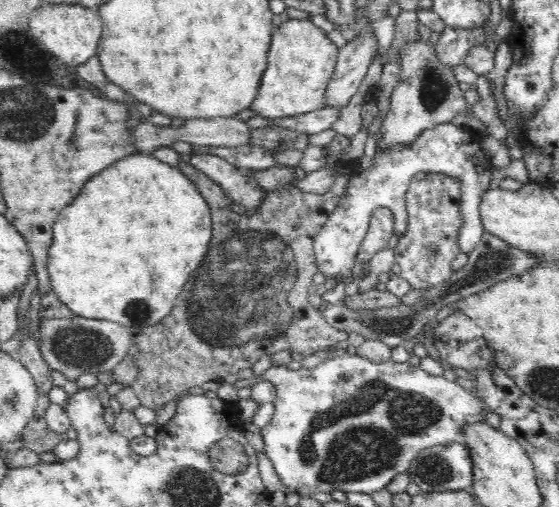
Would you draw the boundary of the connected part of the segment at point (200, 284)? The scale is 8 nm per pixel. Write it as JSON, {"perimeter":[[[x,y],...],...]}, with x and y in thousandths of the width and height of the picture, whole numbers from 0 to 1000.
{"perimeter":[[[639,327],[617,341],[617,357],[610,349],[610,385],[589,385],[589,416],[581,416],[585,393],[578,393],[578,385],[542,379],[528,361],[521,361],[512,373],[481,377],[460,420],[449,426],[429,424],[411,408],[388,410],[376,418],[377,479],[363,515],[356,519],[356,527],[349,527],[349,538],[335,546],[335,562],[320,578],[320,594],[313,594],[309,617],[277,641],[229,647],[236,673],[229,700],[236,704],[243,728],[249,728],[249,740],[233,763],[256,805],[281,811],[320,785],[327,771],[345,763],[385,761],[411,738],[422,740],[431,728],[449,728],[470,700],[521,692],[556,702],[623,667],[621,657],[583,635],[578,613],[556,602],[549,578],[553,566],[562,562],[560,542],[569,536],[562,497],[564,467],[585,440],[606,396],[621,385],[630,345],[642,337]]]}

